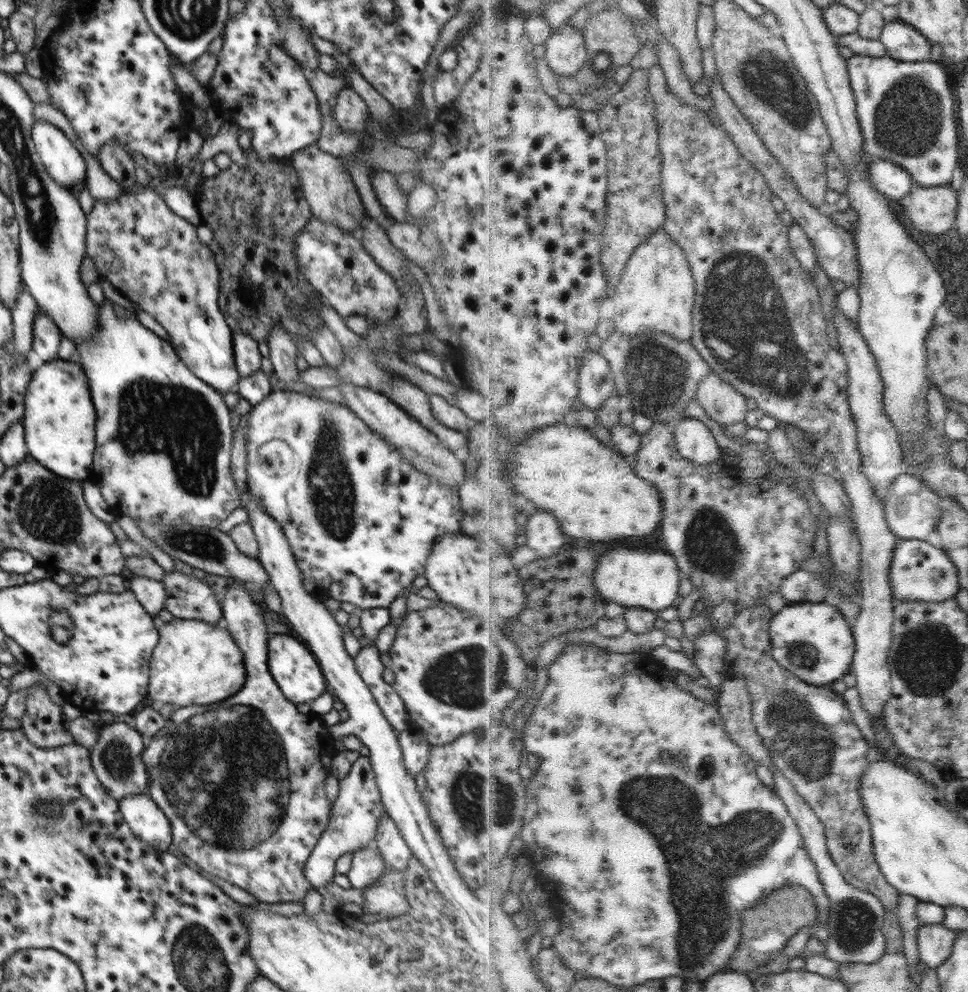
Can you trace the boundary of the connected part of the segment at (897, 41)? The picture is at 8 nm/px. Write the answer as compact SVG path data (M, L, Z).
M902 18L887 22L881 40L894 58L907 62L928 62L932 44L916 26Z

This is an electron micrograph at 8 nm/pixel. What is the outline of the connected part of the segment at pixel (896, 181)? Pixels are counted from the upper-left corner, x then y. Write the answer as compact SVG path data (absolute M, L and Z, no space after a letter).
M876 159L871 163L871 173L872 184L890 199L906 198L914 190L915 176L897 162Z

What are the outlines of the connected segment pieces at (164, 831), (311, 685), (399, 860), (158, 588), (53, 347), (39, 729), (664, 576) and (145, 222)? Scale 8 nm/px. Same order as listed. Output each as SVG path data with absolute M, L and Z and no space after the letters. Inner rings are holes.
M146 792L126 795L120 799L119 809L136 837L159 851L168 851L172 826L150 795Z
M290 636L270 638L268 640L268 664L282 694L295 705L310 703L328 690L327 681L315 654L310 652L309 647L300 639L290 638Z
M390 815L380 817L373 845L382 853L388 871L403 871L413 856Z
M134 573L130 579L130 591L138 599L146 612L157 620L158 612L164 608L166 592L161 581Z
M38 312L34 318L32 350L48 362L57 358L58 346L63 334L58 325L44 312Z
M36 683L27 690L26 711L21 721L24 733L30 742L48 749L72 743L74 740L68 732L62 707L50 699L46 688Z
M618 548L600 559L596 566L596 584L608 603L622 604L625 608L646 608L661 611L675 606L680 598L680 582L684 574L679 560L662 550Z
M135 186L134 189L127 191L120 196L117 201L112 203L95 203L92 211L86 215L86 255L90 256L99 272L100 276L106 278L120 293L131 300L151 316L153 316L167 331L170 336L171 346L173 346L176 354L182 359L182 362L191 369L191 371L206 384L220 391L222 395L227 392L234 391L238 381L240 380L240 373L237 371L234 346L233 346L233 332L224 318L223 312L219 307L219 266L216 264L212 251L208 248L208 244L204 244L198 240L196 235L197 226L190 224L181 216L174 214L170 208L163 202L158 192L154 191L151 186Z

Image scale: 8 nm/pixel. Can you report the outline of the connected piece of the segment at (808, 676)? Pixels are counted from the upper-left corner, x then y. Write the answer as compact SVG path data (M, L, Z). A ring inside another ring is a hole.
M803 601L780 605L771 626L775 657L810 684L832 685L853 670L857 653L853 627L838 607L825 602Z

